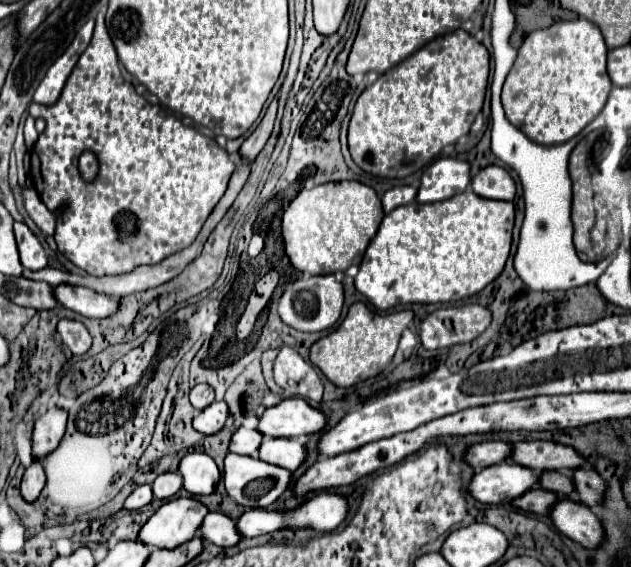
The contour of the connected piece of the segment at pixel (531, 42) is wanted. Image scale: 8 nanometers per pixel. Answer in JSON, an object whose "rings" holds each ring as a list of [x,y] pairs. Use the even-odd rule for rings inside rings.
{"rings":[[[587,19],[557,21],[549,29],[529,33],[503,85],[501,101],[507,119],[535,143],[557,145],[569,141],[607,103],[611,79],[605,61],[607,45],[603,35]]]}

